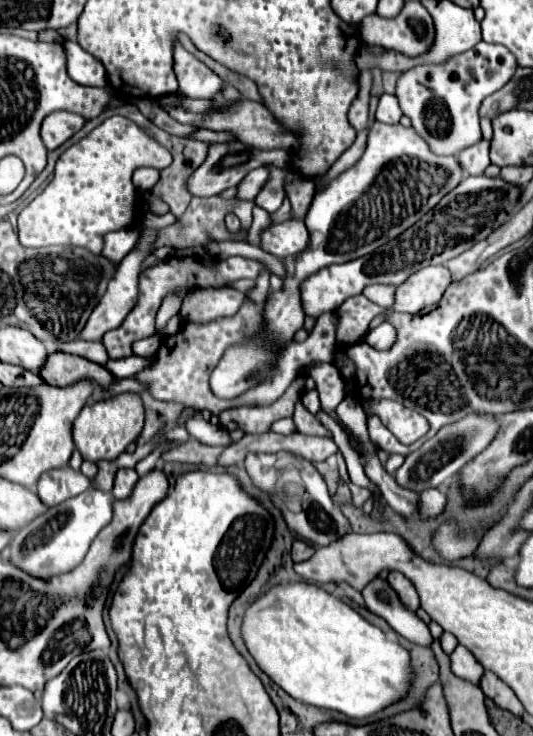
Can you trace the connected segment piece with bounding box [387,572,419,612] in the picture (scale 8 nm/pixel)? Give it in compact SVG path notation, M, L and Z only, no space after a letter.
M389 572L387 582L389 582L389 586L397 592L399 600L401 600L403 604L407 604L407 608L411 608L411 612L415 612L415 610L419 608L419 596L417 596L413 584L411 584L403 574L399 574L399 572Z

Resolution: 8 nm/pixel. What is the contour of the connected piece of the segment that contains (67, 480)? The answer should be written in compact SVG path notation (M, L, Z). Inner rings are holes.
M69 466L57 468L51 472L45 472L37 482L37 496L43 504L55 506L71 496L77 496L85 492L91 486L91 480L83 476L79 470L73 470Z

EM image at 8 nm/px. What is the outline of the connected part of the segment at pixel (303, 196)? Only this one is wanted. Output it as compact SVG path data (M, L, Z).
M303 178L299 180L299 184L291 184L291 190L287 190L287 198L291 200L293 216L297 214L301 214L301 218L305 216L313 200L313 188L315 188L315 182L311 178Z

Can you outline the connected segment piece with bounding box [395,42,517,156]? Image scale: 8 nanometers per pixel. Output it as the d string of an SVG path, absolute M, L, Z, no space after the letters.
M479 42L475 48L461 52L457 56L451 56L449 60L445 60L441 64L421 64L421 66L415 66L415 68L403 72L397 80L395 96L399 100L403 114L411 118L413 128L423 136L423 140L427 140L427 144L431 144L431 150L435 154L457 156L463 148L479 142L479 138L481 138L477 112L479 112L483 98L487 98L489 94L503 88L513 78L515 70L517 70L517 58L511 52L507 52L505 46Z

